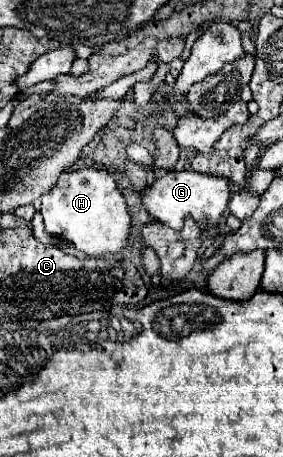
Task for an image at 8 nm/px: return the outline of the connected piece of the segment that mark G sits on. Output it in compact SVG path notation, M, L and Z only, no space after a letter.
M170 170L164 176L156 178L146 190L142 192L142 206L146 212L160 224L170 226L174 230L183 227L184 220L188 214L198 222L208 222L208 232L212 226L220 220L222 212L226 210L230 200L230 182L218 176L202 176L194 170Z

